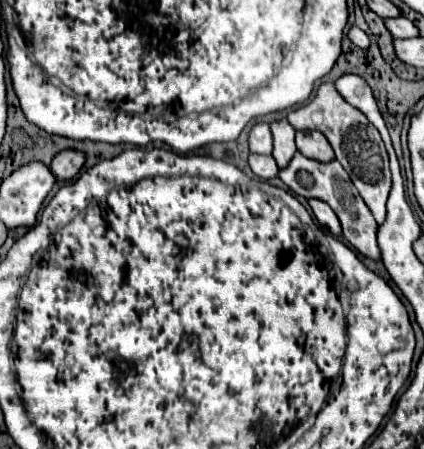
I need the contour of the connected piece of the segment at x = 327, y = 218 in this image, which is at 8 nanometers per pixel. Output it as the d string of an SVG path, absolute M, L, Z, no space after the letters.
M310 200L308 204L310 204L310 208L312 208L316 220L318 220L324 228L328 228L334 236L342 236L340 222L338 222L334 210L332 210L328 204L324 204L324 202L320 202L320 200Z

